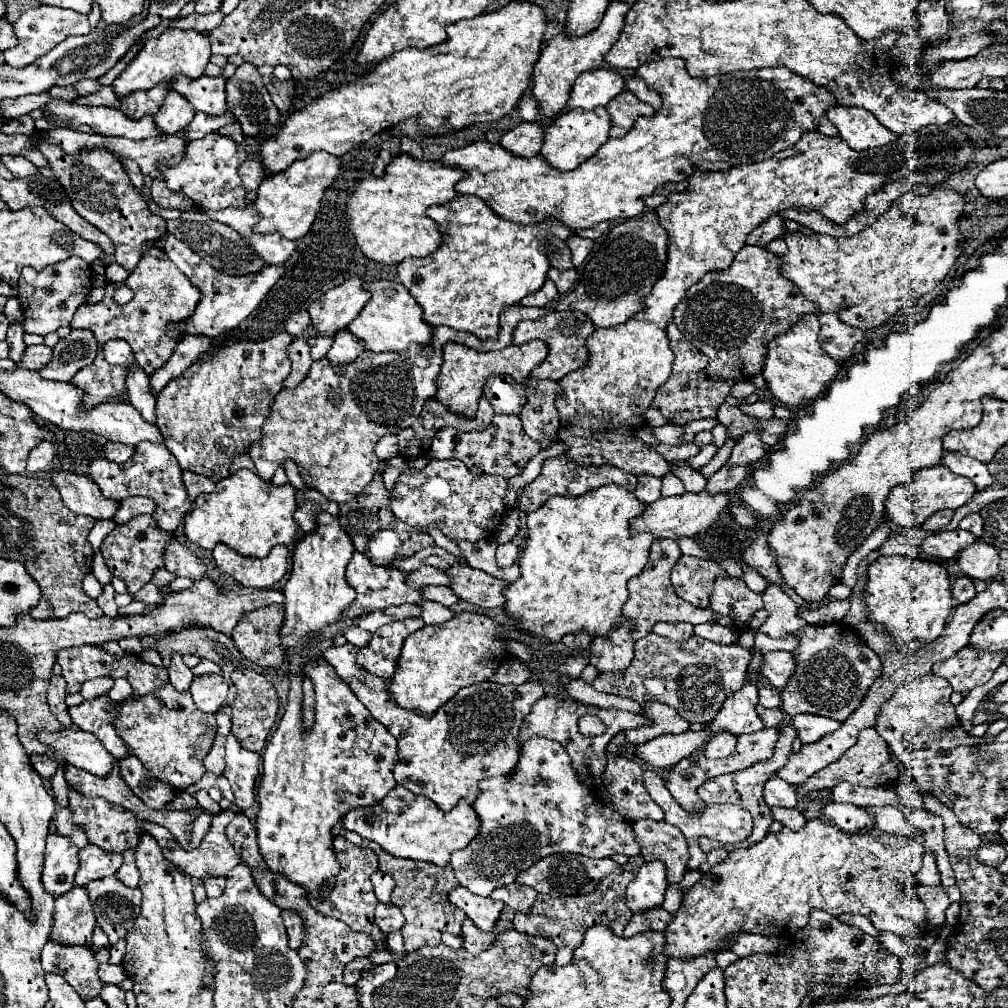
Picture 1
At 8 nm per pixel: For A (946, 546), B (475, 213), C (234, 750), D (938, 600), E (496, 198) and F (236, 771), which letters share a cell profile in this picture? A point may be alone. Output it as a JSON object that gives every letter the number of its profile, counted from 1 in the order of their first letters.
{"A":1,"B":2,"C":3,"D":4,"E":5,"F":3}

